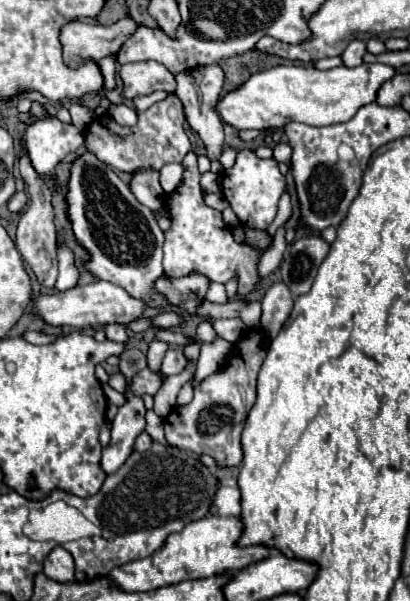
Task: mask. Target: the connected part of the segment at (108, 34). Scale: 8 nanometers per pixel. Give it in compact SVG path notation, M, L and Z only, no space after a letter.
M132 16L118 20L114 26L96 26L74 20L60 32L64 62L76 68L84 58L98 62L104 56L112 56L122 48L124 40L128 40L128 36L136 32L138 26L140 24Z

